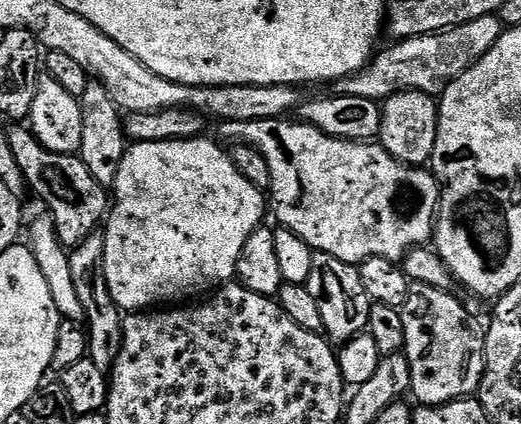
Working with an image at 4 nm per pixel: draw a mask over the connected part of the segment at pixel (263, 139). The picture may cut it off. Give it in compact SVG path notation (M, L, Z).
M294 118L226 122L221 125L223 141L234 140L230 142L255 148L264 162L268 162L268 200L272 205L272 216L278 219L281 227L304 238L315 252L327 252L345 264L355 266L368 258L401 262L413 248L431 243L440 199L440 185L433 171L422 166L401 164L388 154L381 143L341 140L324 134L316 126L290 119Z

